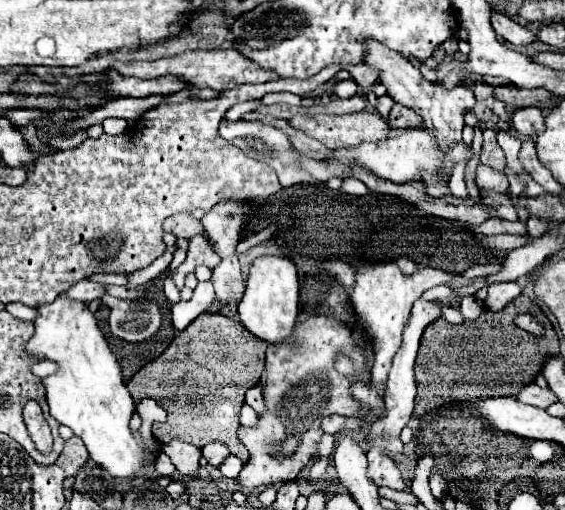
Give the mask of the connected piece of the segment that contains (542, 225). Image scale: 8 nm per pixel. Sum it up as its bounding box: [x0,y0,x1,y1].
[529,216,549,238]

